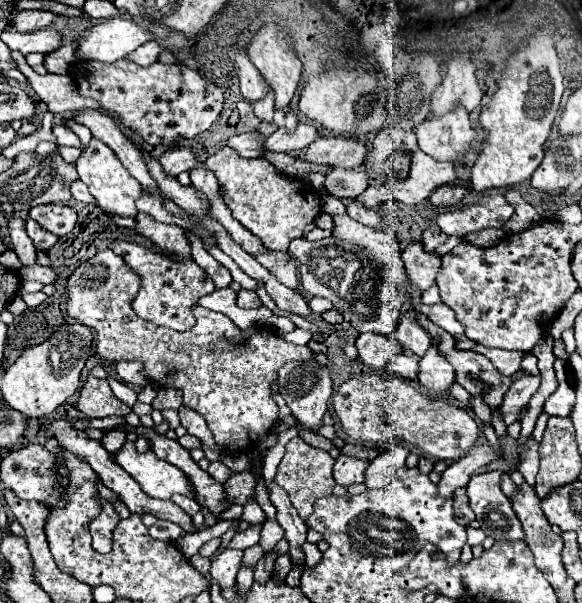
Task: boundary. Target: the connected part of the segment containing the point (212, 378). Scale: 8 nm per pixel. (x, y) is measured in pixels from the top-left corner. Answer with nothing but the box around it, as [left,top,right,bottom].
[68,250,312,452]

